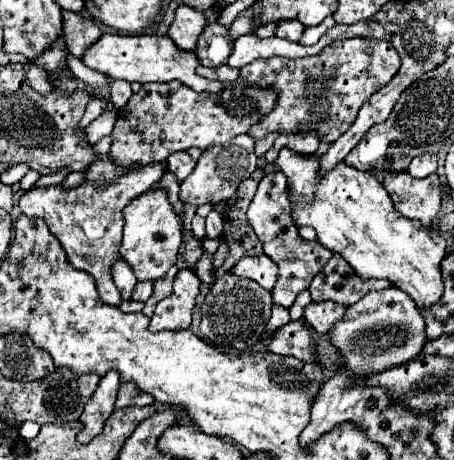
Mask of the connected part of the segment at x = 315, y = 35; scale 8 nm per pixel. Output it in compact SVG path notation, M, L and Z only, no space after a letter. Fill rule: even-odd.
M328 16L322 24L318 24L318 26L312 26L312 28L306 28L304 30L304 34L302 34L302 38L298 40L298 44L316 44L316 40L324 34L324 32L328 32L332 26L334 26L336 22L334 22L334 18L332 16Z

